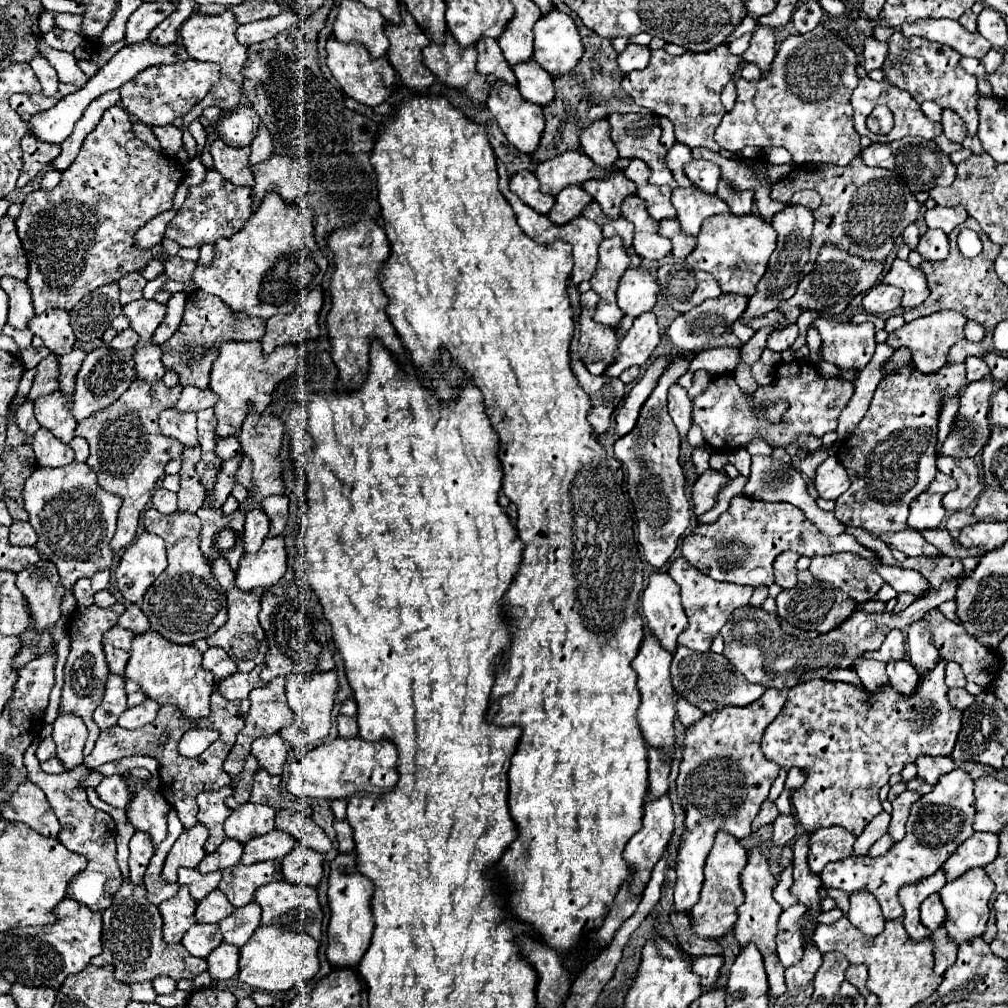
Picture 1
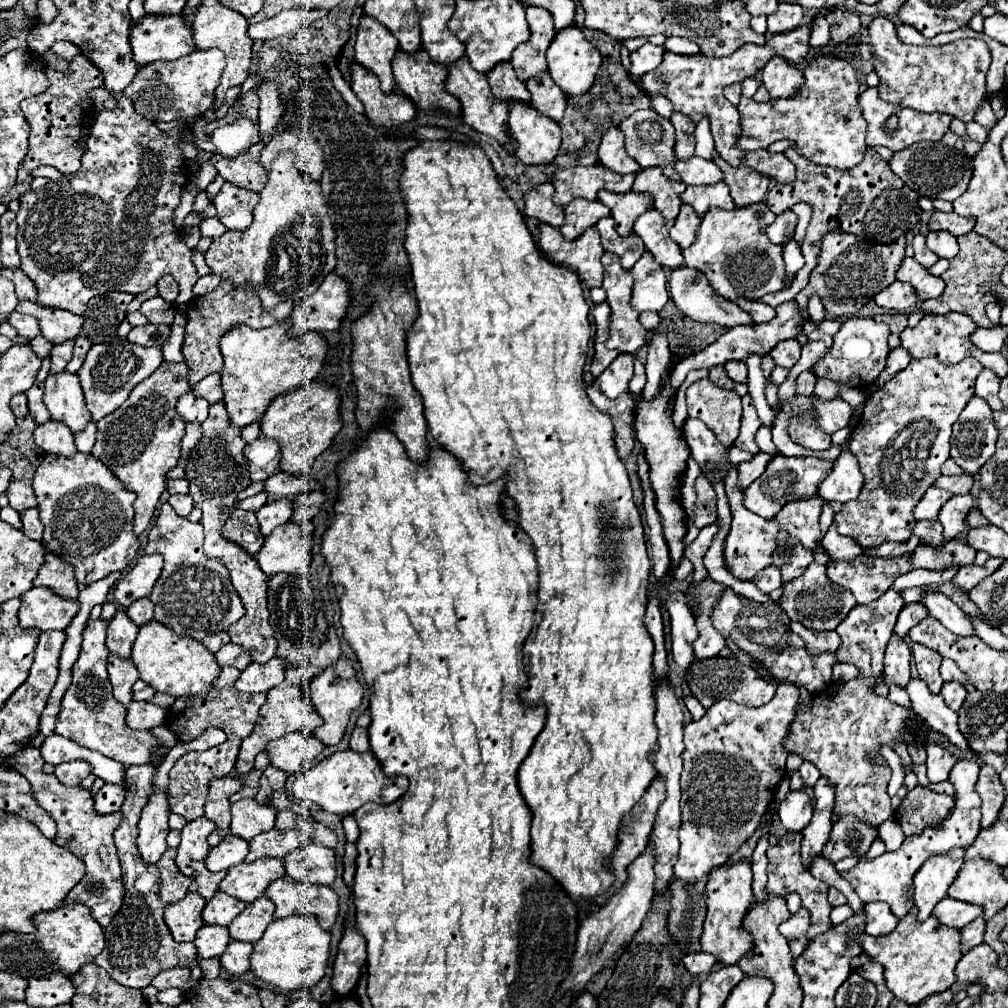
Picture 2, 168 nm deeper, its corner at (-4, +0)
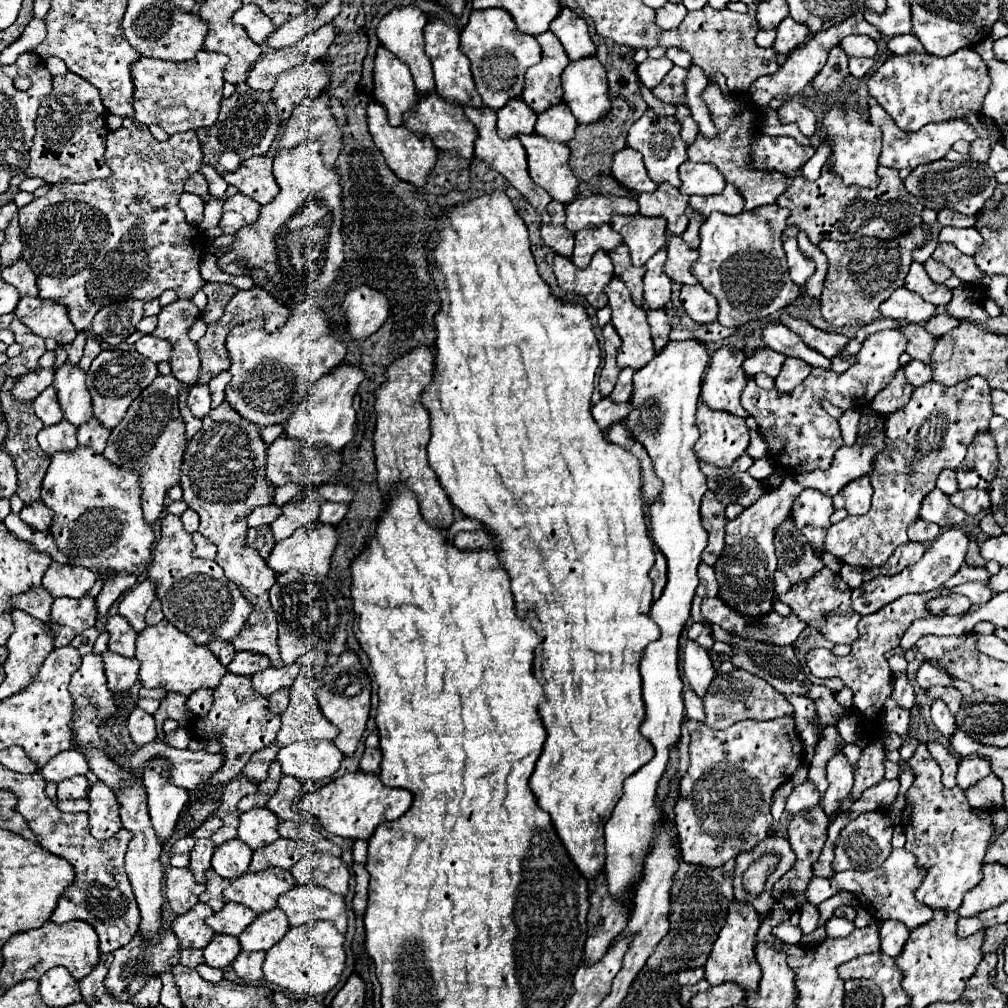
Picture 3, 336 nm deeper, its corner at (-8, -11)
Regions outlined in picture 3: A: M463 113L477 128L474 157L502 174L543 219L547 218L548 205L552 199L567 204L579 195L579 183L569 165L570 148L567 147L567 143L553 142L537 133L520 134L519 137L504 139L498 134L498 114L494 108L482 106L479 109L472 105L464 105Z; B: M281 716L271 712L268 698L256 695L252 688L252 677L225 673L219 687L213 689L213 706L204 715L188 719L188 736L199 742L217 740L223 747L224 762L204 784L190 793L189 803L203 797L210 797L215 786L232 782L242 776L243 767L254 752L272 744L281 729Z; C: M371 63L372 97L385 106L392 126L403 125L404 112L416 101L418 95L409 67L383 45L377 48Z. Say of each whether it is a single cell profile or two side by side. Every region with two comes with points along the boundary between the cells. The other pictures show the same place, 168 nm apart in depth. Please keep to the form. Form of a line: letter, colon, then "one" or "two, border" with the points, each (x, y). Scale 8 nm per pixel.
A: two, border (518, 137), (517, 139), (526, 154), (528, 174), (552, 198)
B: one
C: one

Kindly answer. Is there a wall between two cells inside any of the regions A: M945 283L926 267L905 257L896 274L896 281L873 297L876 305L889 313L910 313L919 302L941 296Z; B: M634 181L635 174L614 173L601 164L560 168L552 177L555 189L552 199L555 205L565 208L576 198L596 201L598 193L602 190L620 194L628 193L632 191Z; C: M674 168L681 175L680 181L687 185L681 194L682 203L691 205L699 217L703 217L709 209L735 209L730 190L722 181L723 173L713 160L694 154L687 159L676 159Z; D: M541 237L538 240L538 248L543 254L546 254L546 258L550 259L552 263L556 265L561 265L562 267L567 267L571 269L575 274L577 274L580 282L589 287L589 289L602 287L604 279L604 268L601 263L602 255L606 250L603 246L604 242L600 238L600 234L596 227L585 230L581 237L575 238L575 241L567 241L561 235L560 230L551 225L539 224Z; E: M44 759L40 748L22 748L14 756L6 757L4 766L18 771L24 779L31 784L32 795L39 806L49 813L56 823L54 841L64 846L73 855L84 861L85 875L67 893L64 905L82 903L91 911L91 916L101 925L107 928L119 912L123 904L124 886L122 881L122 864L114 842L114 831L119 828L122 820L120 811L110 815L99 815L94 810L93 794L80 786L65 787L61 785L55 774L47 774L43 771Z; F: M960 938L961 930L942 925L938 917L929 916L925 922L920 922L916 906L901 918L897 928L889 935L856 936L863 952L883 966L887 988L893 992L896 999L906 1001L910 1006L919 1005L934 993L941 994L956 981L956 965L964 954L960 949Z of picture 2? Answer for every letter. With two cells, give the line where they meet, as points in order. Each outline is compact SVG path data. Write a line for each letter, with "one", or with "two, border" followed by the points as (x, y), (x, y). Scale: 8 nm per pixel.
A: two, border (896, 280), (906, 281), (914, 289), (920, 301)
B: one
C: two, border (721, 180), (713, 184), (687, 186)
D: one
E: one
F: one

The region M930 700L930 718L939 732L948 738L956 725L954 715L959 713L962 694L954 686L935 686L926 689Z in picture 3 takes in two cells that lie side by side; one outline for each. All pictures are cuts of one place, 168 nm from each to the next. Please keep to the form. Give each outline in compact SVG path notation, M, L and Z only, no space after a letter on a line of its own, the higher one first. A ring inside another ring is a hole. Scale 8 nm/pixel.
M935 686L926 689L929 700L941 699L949 708L952 715L957 715L961 707L962 694L954 686Z
M932 699L928 705L932 723L935 723L936 728L945 738L948 738L948 735L953 731L953 726L956 725L956 718L951 714L947 704L941 699Z

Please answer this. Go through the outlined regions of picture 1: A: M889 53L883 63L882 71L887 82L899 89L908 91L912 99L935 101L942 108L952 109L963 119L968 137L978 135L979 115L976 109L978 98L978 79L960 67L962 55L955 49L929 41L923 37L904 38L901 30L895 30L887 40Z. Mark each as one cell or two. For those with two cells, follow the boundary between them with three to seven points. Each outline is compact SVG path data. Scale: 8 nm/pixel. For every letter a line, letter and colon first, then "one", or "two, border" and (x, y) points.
A: one

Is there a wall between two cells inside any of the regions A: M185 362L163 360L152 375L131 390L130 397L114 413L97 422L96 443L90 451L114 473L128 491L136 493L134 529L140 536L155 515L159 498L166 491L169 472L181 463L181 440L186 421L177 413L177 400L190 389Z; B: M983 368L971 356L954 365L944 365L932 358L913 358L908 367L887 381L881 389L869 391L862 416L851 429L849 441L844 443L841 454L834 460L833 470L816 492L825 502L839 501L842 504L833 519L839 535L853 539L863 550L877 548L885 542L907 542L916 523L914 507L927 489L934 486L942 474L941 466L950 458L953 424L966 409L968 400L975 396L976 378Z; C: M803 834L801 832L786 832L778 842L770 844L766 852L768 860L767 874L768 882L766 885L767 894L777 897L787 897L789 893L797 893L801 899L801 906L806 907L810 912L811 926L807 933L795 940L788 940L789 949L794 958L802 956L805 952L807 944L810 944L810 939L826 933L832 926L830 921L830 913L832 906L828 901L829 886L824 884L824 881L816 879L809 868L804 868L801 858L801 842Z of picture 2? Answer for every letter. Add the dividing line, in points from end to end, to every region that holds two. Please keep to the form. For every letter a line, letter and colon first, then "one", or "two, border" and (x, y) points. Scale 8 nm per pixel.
A: one
B: two, border (847, 443), (863, 475), (863, 484), (856, 497), (842, 504)
C: one

